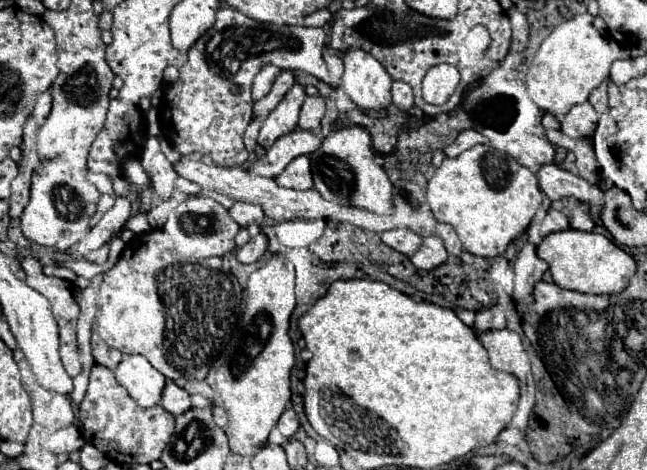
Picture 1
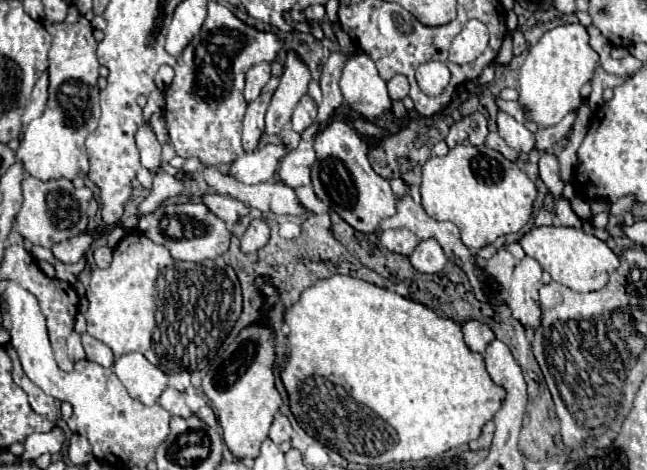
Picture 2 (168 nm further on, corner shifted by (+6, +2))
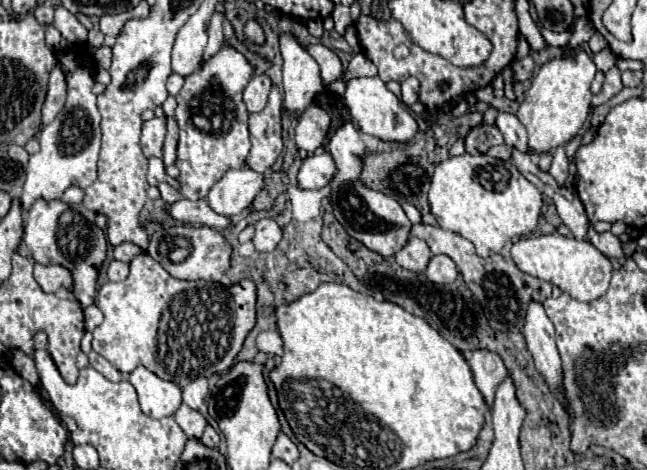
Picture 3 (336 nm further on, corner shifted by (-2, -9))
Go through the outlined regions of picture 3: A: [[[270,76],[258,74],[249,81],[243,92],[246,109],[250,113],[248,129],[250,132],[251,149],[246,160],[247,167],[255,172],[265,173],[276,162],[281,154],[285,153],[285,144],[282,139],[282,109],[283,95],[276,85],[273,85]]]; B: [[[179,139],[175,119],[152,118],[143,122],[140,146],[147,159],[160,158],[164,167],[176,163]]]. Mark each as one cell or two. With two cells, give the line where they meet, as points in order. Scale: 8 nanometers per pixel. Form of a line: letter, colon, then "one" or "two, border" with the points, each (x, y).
A: two, border (272, 84), (262, 109), (250, 113)
B: two, border (167, 119), (165, 121), (166, 130), (161, 159)

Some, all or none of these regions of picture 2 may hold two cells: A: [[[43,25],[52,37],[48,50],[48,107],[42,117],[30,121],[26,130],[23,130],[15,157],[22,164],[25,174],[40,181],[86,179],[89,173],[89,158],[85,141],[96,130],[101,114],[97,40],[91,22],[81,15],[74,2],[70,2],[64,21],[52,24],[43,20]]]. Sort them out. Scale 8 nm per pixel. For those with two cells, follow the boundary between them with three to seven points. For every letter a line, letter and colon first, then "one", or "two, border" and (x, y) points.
A: one

